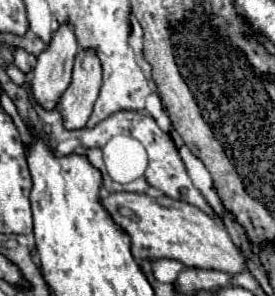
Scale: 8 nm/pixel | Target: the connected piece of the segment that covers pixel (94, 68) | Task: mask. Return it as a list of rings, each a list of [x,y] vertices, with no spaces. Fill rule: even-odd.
[[[78,51],[72,83],[60,99],[60,113],[68,131],[84,129],[102,85],[102,67],[90,51]]]

